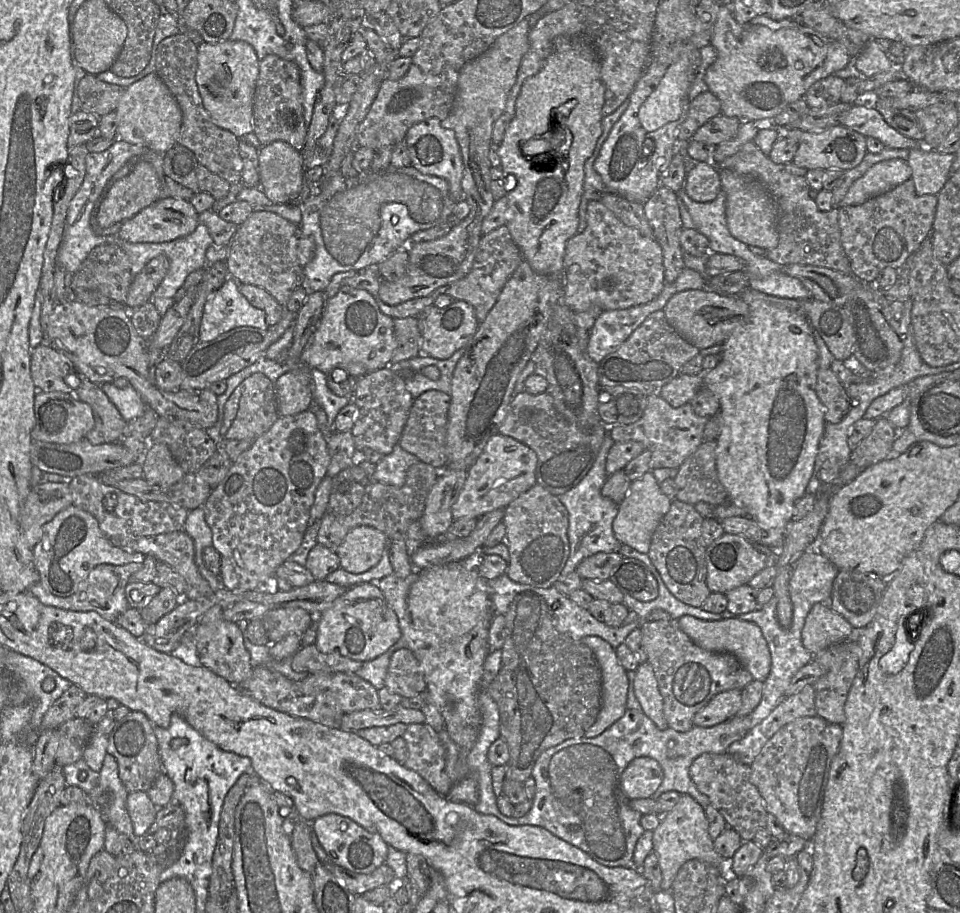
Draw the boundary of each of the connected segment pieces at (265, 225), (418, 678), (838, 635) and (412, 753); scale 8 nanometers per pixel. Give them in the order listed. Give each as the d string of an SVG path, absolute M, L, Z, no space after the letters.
M253 211L250 216L237 227L236 233L228 244L228 256L225 261L228 276L240 284L249 284L265 289L279 304L285 307L292 292L299 286L305 286L304 267L315 255L313 239L304 236L299 225L289 222L276 213Z
M398 649L392 654L384 686L403 698L412 698L426 691L422 670L410 650Z
M816 603L806 617L802 629L803 646L812 654L849 640L853 626L829 604Z
M409 724L402 735L408 757L403 765L419 774L439 795L447 796L453 781L445 771L446 752L438 733L429 725Z

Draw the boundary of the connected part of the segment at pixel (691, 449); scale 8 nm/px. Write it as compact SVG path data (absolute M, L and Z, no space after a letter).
M646 396L646 398L646 408L638 421L628 425L611 426L609 434L615 443L627 441L642 443L645 450L651 452L650 471L659 468L679 469L704 442L703 431L709 418L696 415L690 403L673 408L660 396Z

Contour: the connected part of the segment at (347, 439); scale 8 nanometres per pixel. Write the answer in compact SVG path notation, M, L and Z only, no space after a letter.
M333 431L327 435L326 442L330 455L327 476L333 478L342 470L349 469L354 464L353 456L356 448L350 431Z

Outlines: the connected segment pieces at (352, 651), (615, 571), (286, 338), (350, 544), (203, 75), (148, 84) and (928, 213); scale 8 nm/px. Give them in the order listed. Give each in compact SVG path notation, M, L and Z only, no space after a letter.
M360 583L346 590L317 619L314 645L321 653L338 653L352 660L368 662L385 653L401 637L394 611L373 583Z
M623 557L612 569L609 578L623 594L643 602L657 598L658 583L647 566L635 558Z
M293 325L288 328L285 333L282 335L282 339L275 344L265 356L260 357L256 362L251 364L250 366L245 367L241 371L233 374L229 378L226 379L226 390L223 394L217 397L217 406L218 406L218 418L216 423L206 429L207 434L213 439L213 441L220 446L221 444L221 436L220 436L220 428L223 424L224 417L224 406L233 393L235 388L247 377L254 373L262 373L266 377L268 377L273 383L287 371L298 368L299 365L303 365L301 363L279 363L277 362L277 358L283 351L287 351L293 341L294 333L293 333Z
M369 526L351 529L335 551L340 568L357 574L374 567L388 546L388 539L383 532Z
M230 39L218 42L203 42L198 45L196 83L203 105L212 121L239 139L253 132L253 105L260 60L254 48L245 41Z
M154 72L125 88L115 111L118 117L117 139L164 154L178 142L182 125L182 111L172 92Z
M912 179L890 191L873 197L861 205L839 208L839 227L843 249L850 261L852 275L867 283L875 283L880 273L888 267L901 270L908 258L931 234L937 209L937 195L918 195Z

